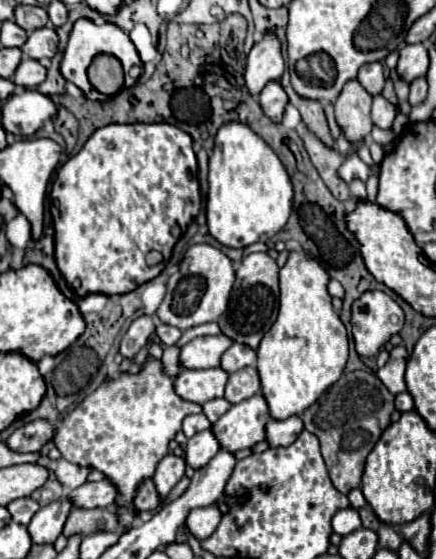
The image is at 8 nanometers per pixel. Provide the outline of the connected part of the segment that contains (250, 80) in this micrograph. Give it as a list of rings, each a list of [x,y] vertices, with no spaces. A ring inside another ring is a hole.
[[[262,37],[246,59],[244,83],[250,95],[258,95],[270,81],[278,81],[284,73],[284,59],[280,53],[280,43],[276,37]]]

